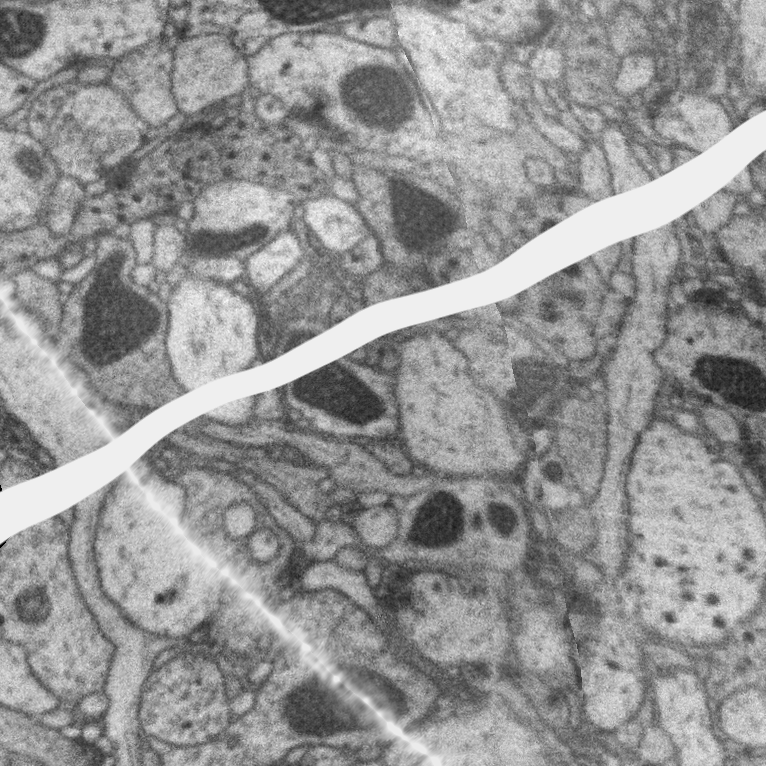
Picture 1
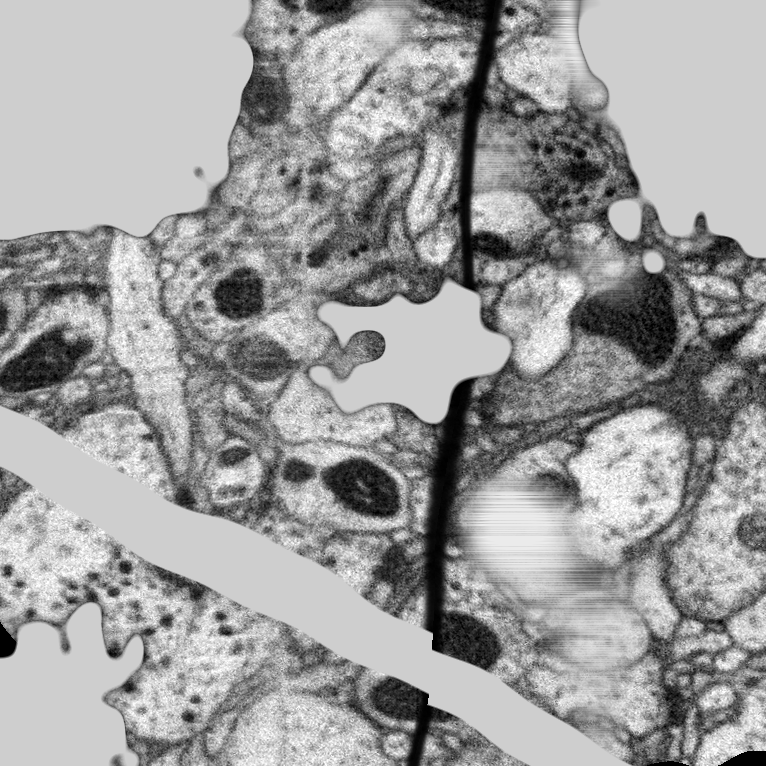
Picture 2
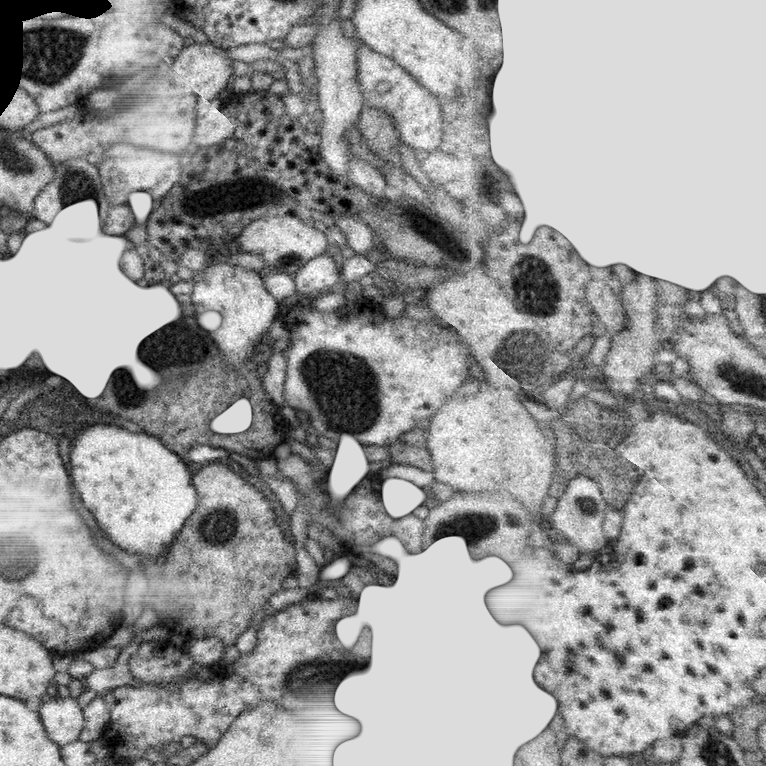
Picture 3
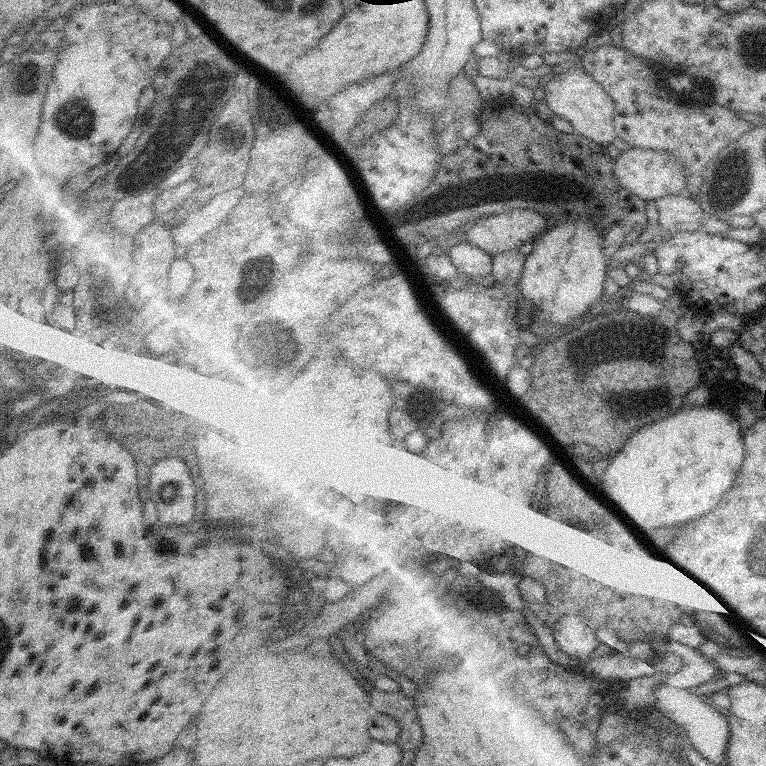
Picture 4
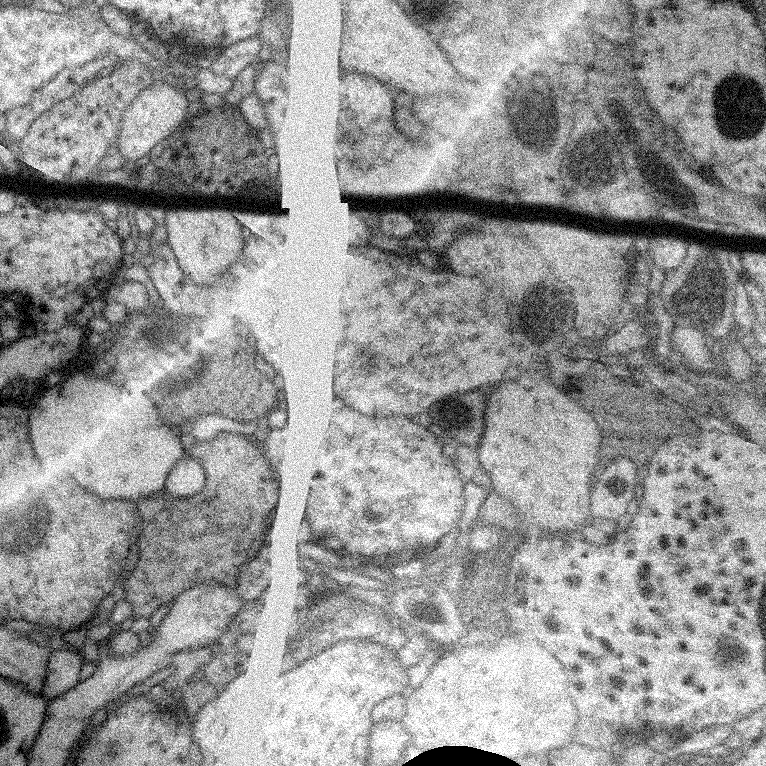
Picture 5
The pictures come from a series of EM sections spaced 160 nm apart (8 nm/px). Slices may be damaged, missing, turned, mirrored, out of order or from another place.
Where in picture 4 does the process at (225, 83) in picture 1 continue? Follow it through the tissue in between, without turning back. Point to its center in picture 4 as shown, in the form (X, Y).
(574, 96)

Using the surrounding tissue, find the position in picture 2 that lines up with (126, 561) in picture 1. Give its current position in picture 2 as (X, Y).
(651, 503)

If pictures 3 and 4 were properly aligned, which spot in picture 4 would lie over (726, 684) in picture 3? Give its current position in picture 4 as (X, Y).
(16, 703)

